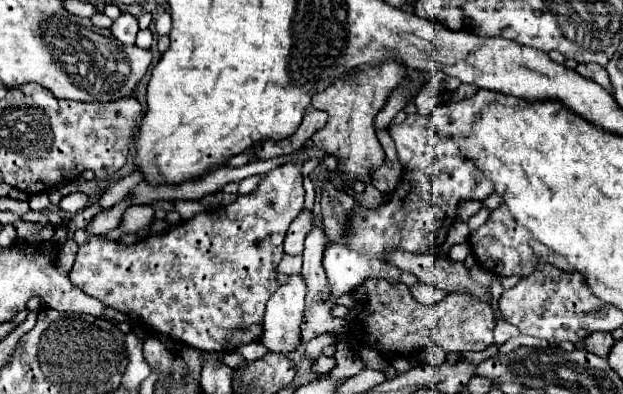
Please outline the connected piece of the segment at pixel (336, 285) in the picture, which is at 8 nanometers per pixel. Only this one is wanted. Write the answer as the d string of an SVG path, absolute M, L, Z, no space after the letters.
M480 89L470 98L470 108L438 108L440 128L432 118L420 114L408 114L406 122L392 126L390 136L396 144L404 176L388 196L388 200L376 208L366 210L358 206L350 218L350 230L344 238L346 244L330 244L324 250L324 270L330 284L332 296L350 294L368 278L384 278L398 284L400 270L384 260L384 250L400 248L414 254L424 254L432 246L440 246L446 240L450 226L456 222L456 210L462 200L484 200L494 192L494 186L474 164L460 156L460 134L468 134L476 114L484 104L500 102L508 106L522 106L524 102L516 96L506 96L486 89Z

